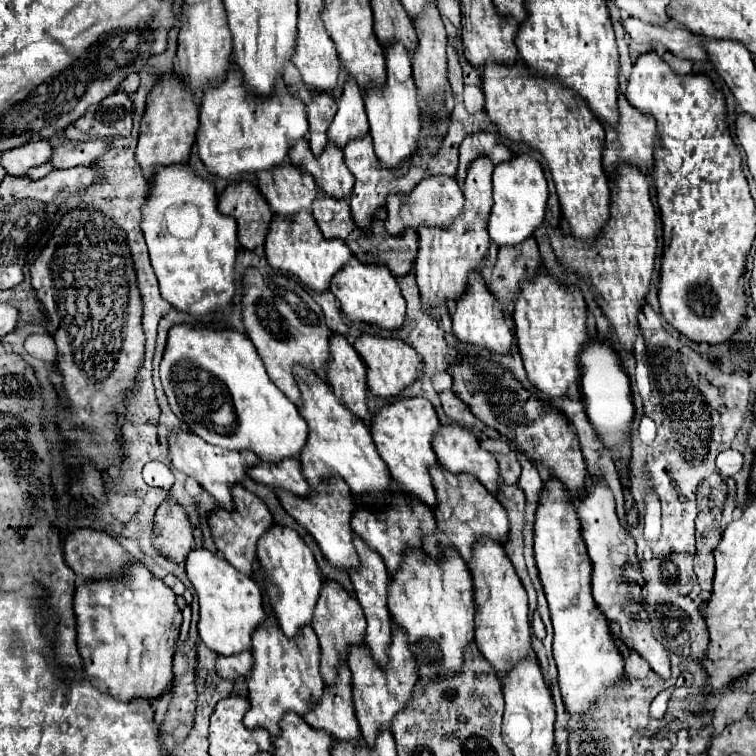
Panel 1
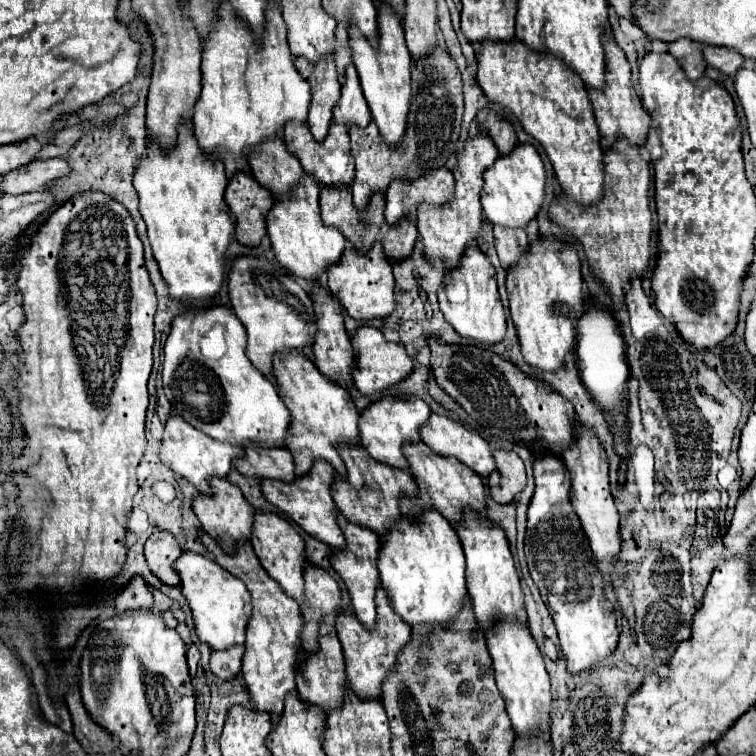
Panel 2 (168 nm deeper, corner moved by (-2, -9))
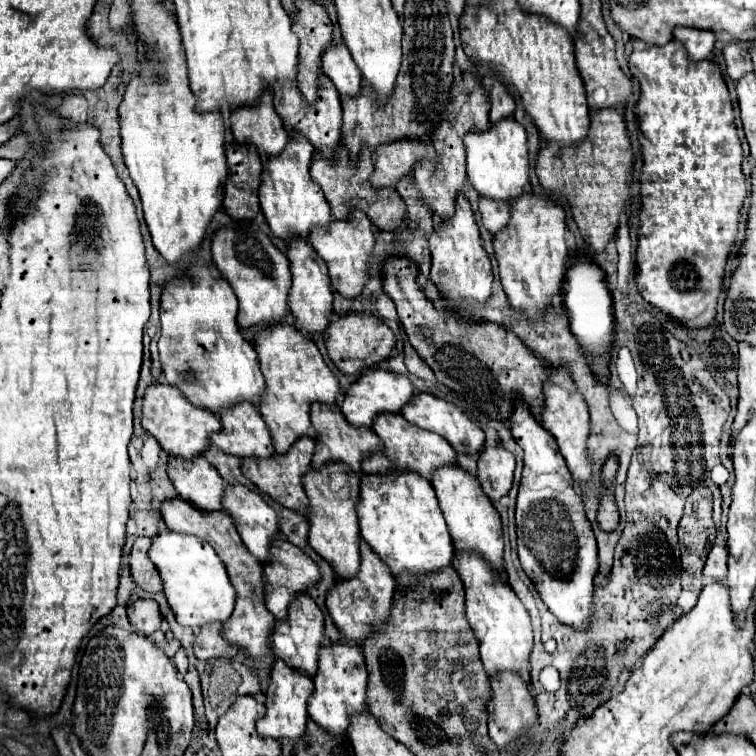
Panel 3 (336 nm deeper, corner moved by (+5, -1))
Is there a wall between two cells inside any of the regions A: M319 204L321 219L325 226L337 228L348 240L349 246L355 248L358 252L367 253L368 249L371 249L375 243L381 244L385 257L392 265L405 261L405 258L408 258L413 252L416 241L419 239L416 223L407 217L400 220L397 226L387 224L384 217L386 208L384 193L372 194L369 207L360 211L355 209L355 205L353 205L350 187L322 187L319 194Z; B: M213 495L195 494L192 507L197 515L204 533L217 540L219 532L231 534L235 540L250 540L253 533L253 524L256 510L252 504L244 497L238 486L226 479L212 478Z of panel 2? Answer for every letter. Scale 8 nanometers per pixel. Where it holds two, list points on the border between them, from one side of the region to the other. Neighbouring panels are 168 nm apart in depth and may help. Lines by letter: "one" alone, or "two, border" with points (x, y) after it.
A: one
B: one

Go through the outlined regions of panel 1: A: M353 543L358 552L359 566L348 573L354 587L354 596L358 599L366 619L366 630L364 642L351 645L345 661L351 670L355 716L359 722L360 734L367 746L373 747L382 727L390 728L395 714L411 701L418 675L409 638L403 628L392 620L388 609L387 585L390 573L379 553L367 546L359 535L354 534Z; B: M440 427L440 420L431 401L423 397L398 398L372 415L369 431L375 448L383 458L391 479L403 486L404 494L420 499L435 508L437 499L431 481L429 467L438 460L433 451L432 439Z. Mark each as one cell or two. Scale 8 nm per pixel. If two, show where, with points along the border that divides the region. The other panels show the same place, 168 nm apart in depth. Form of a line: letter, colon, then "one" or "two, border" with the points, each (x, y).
A: two, border (392, 620), (390, 644), (384, 665), (379, 665), (374, 660), (364, 641)
B: one

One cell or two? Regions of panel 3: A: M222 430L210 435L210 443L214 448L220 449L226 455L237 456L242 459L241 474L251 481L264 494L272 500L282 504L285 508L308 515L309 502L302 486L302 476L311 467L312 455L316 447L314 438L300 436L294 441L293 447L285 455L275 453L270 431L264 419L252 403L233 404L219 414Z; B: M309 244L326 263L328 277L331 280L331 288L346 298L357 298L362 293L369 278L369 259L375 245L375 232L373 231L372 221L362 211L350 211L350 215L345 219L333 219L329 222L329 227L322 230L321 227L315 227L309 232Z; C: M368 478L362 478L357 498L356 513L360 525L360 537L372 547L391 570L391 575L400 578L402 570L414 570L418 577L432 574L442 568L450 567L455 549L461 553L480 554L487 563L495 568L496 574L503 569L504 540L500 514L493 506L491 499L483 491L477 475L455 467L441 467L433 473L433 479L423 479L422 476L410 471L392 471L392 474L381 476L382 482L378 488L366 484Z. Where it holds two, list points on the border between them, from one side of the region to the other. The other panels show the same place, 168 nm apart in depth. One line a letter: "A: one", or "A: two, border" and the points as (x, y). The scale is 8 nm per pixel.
A: two, border (274, 454), (267, 458), (247, 457), (242, 459)
B: one
C: two, border (429, 480), (442, 514), (455, 548)

